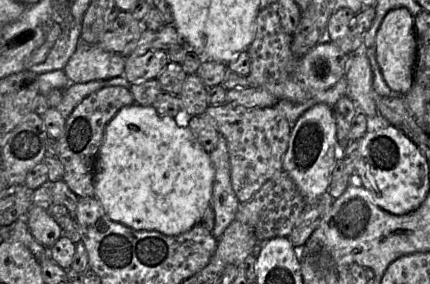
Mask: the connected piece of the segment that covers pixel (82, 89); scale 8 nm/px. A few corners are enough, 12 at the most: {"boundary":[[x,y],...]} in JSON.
{"boundary":[[123,76],[71,83],[56,109],[66,120],[91,93],[109,86],[130,87]]}

